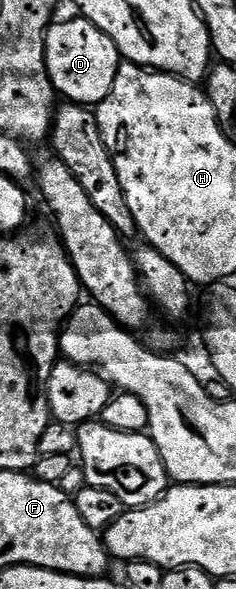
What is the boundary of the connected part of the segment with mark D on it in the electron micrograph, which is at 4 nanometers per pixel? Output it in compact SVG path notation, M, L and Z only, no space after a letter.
M75 17L53 22L47 31L47 69L55 90L67 101L87 107L99 106L117 79L122 56L113 39L88 19Z

